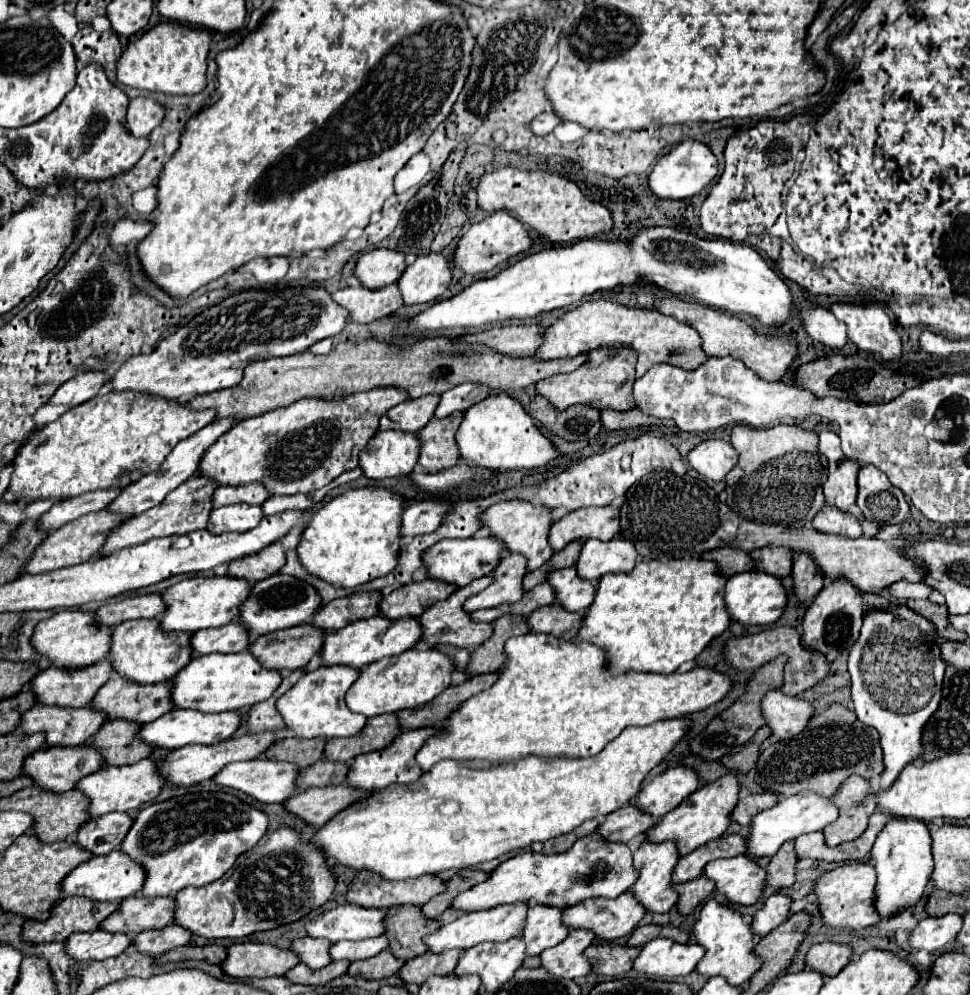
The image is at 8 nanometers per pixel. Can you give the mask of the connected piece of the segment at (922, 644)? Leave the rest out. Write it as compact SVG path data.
M891 601L889 609L869 609L863 615L863 627L857 637L857 643L851 645L849 653L849 675L851 675L851 699L855 703L857 719L865 725L871 725L881 735L881 747L883 747L883 761L885 771L881 775L881 787L889 789L893 781L899 777L901 769L923 755L923 729L937 711L937 705L941 703L941 685L945 675L945 661L941 657L941 649L937 645L937 629L931 621L927 621L923 615L915 613L903 603Z

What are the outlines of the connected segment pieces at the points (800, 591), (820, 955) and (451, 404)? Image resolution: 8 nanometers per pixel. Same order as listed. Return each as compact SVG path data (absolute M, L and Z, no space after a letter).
M797 553L797 557L793 559L791 577L793 577L795 593L799 601L811 601L823 589L823 583L825 583L825 577L819 565L807 553Z
M825 941L825 943L817 943L809 949L807 965L811 969L821 971L825 977L833 977L851 961L851 955L853 955L851 945Z
M471 381L461 383L461 385L457 385L457 387L453 387L441 395L441 403L435 411L435 417L443 419L443 417L449 417L451 413L463 413L471 405L483 401L489 393L491 393L489 387L485 393L485 385L481 385L481 383L471 383Z

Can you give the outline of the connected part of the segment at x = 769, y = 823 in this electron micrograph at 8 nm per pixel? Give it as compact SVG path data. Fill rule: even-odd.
M797 793L781 799L775 807L761 811L751 823L751 835L747 839L747 857L769 857L777 853L777 849L789 841L797 839L803 833L821 831L825 825L833 823L839 817L839 809L831 799L817 797L817 793Z

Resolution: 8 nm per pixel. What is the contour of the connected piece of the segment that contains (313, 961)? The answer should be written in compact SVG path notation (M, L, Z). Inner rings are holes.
M301 937L301 939L295 939L291 945L291 949L299 955L299 959L311 969L323 969L325 965L331 963L329 947L331 947L331 941L321 941L315 937Z

